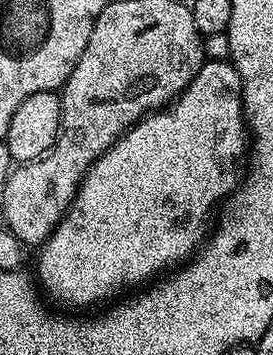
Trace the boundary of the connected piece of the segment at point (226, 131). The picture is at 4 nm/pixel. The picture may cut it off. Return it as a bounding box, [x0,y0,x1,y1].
[34,61,246,306]

